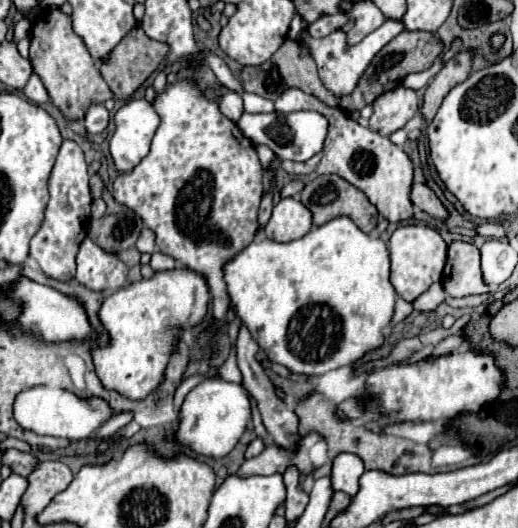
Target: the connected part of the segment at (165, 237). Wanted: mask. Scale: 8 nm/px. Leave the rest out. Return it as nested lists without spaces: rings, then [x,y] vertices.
[[[183,80],[183,82],[177,82],[177,84],[171,84],[165,88],[165,92],[157,94],[155,96],[155,102],[153,102],[153,108],[159,112],[161,116],[161,124],[157,128],[157,134],[155,134],[155,140],[151,142],[151,152],[131,170],[131,172],[123,172],[115,178],[113,182],[113,196],[119,204],[125,204],[127,208],[131,208],[135,214],[139,214],[143,218],[143,222],[155,232],[157,236],[157,246],[163,254],[169,254],[173,256],[175,260],[183,262],[187,268],[199,272],[199,274],[205,274],[205,278],[209,280],[209,286],[211,286],[211,298],[213,298],[213,306],[211,306],[211,316],[215,320],[223,320],[227,310],[229,310],[229,296],[227,296],[227,288],[225,288],[225,282],[223,282],[223,264],[235,256],[235,252],[243,250],[255,236],[257,232],[257,210],[259,210],[259,202],[261,202],[261,196],[263,196],[263,184],[261,184],[261,162],[257,158],[257,152],[255,152],[255,146],[251,144],[251,140],[247,140],[243,136],[243,132],[239,132],[239,126],[235,122],[231,122],[229,118],[225,118],[221,112],[219,112],[219,106],[217,102],[213,100],[207,100],[201,96],[201,92],[197,88],[191,86],[191,80]]]

